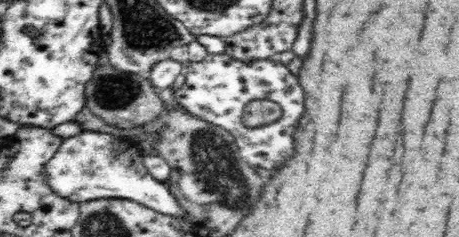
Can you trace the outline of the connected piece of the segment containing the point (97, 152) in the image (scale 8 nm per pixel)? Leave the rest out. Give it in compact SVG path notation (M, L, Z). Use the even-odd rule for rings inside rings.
M85 130L73 138L63 139L57 152L44 164L44 181L53 192L71 202L129 199L163 214L176 216L179 220L189 218L169 186L149 174L143 158L139 141Z

